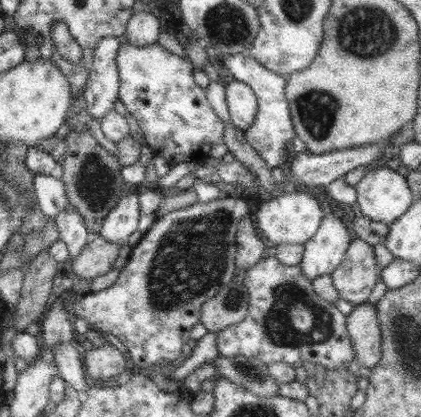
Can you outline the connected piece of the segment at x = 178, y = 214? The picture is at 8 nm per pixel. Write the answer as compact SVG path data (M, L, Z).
M228 196L209 203L198 201L156 218L151 229L131 249L129 259L120 270L116 282L101 291L73 293L73 299L67 303L67 310L73 309L69 314L73 319L86 319L89 329L115 335L129 351L131 368L149 372L162 364L175 361L182 355L183 344L189 341L191 329L200 321L203 303L215 296L235 275L236 234L239 221L247 215L250 212L246 199Z

